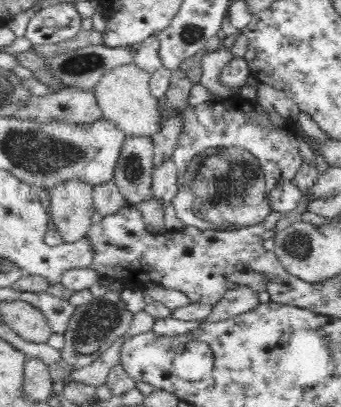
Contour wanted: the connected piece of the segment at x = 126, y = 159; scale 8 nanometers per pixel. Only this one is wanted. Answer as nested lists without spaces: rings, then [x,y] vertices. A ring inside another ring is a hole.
[[[130,137],[124,141],[114,180],[127,202],[139,205],[154,197],[153,156],[154,145],[151,138]]]

